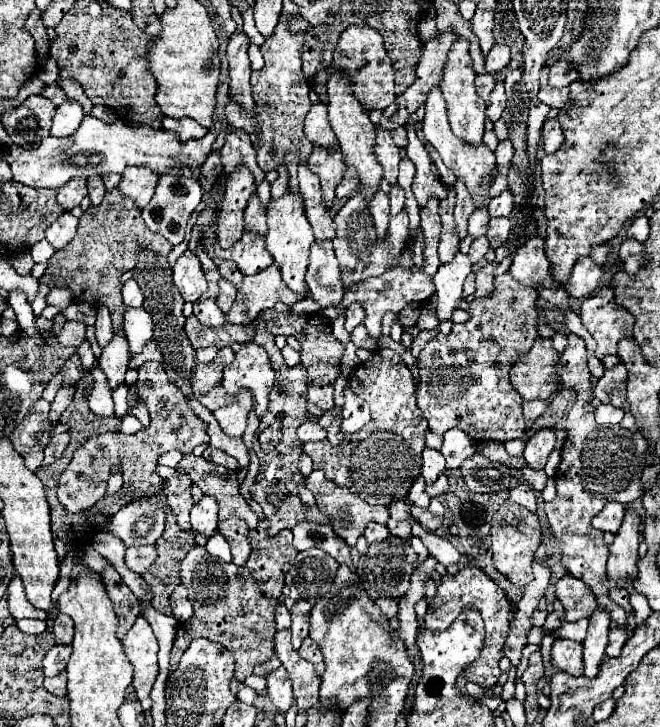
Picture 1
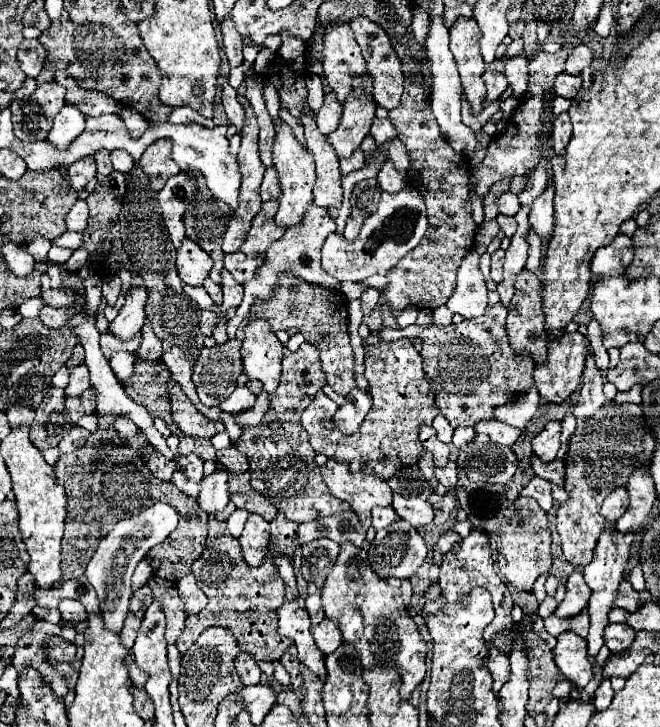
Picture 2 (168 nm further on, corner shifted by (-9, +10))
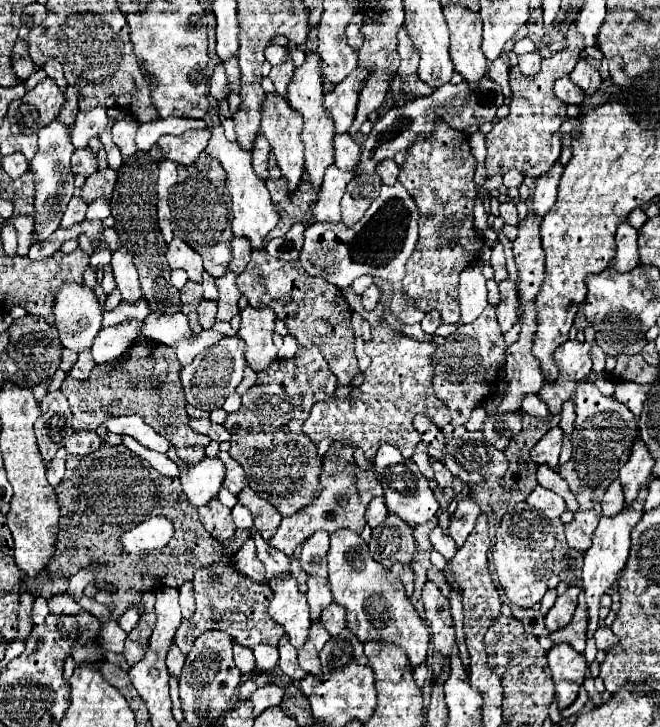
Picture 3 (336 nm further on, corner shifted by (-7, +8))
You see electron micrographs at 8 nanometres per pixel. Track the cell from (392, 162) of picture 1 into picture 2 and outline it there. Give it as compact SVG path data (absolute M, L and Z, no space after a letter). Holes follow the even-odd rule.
M374 118L374 122L372 122L372 128L370 128L370 132L368 132L380 146L384 146L384 144L390 144L396 136L398 136L398 132L396 132L396 128L392 126L392 122L388 120L388 118L384 118L384 120L380 120L380 118Z

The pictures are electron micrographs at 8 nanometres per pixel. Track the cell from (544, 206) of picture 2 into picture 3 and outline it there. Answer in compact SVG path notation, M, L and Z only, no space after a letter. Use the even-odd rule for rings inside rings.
M556 162L548 174L544 174L536 180L534 196L532 196L532 210L538 218L544 218L556 204L556 188L558 188L562 168L564 166L560 162Z

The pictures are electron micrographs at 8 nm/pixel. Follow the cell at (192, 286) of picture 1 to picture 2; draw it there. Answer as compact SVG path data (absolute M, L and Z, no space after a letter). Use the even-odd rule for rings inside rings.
M182 240L182 246L178 248L176 256L176 268L178 276L192 284L192 286L202 286L202 280L210 274L212 270L212 258L192 240Z

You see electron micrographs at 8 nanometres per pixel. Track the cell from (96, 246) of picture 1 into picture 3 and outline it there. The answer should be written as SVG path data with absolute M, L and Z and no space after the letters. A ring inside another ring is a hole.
M106 168L104 172L96 172L90 178L86 178L86 184L82 188L82 198L84 202L92 204L94 200L102 198L102 196L112 196L116 184L116 172L112 168Z

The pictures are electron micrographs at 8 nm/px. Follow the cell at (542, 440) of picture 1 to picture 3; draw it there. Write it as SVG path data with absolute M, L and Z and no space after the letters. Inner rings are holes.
M550 428L540 442L530 450L530 456L536 464L548 464L552 468L558 468L558 456L560 456L560 446L562 446L562 428Z

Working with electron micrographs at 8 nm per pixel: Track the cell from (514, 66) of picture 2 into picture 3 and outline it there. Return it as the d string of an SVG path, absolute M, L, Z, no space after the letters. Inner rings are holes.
M536 52L522 54L522 56L518 56L518 66L520 66L524 76L532 76L540 70L540 60L542 60L542 56L536 54Z

